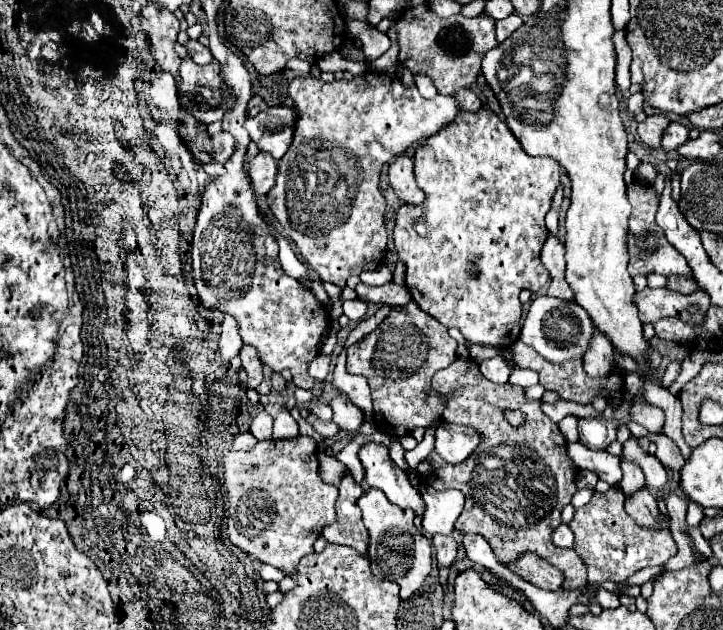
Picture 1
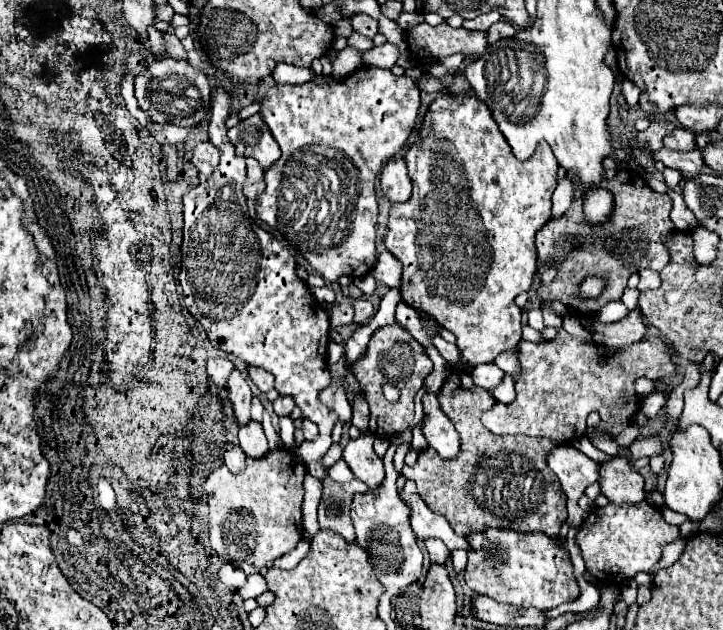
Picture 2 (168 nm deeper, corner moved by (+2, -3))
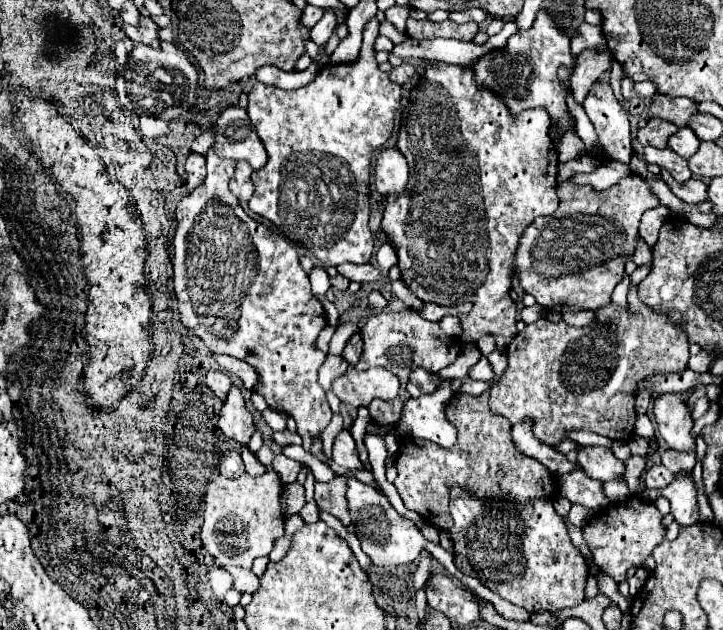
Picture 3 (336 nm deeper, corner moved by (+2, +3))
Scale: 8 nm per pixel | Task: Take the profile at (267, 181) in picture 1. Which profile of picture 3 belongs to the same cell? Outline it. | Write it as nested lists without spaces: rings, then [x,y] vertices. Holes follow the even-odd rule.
[[[239,161],[235,167],[233,177],[229,179],[229,189],[233,191],[233,195],[237,195],[237,199],[241,203],[247,203],[249,197],[253,195],[253,183],[251,183],[251,165],[245,161]]]

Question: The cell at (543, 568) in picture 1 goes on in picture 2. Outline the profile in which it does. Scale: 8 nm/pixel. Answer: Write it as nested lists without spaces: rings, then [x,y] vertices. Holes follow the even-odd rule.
[[[487,529],[485,533],[473,533],[467,537],[467,541],[471,543],[473,551],[469,551],[465,583],[473,591],[487,595],[499,603],[537,609],[553,609],[579,597],[579,585],[573,577],[573,565],[559,541],[553,541],[543,533],[523,535],[505,529]]]

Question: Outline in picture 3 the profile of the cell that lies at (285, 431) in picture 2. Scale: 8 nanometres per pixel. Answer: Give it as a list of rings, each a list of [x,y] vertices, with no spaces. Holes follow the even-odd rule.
[[[265,409],[265,411],[263,411],[263,419],[265,419],[265,423],[267,423],[273,431],[283,431],[283,429],[285,429],[287,417],[285,417],[283,413],[279,413],[279,411]]]

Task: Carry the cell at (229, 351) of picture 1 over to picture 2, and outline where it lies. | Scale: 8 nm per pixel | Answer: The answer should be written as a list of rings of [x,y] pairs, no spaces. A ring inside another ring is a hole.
[[[227,357],[207,359],[207,373],[213,379],[213,383],[217,383],[217,385],[223,385],[227,381],[231,369],[233,369],[233,361],[229,361]]]

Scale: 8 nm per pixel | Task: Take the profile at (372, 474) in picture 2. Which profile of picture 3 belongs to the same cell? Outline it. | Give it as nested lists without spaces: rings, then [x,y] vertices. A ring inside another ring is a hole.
[[[341,431],[341,433],[335,437],[331,459],[333,459],[337,465],[343,465],[343,467],[347,467],[347,469],[363,469],[363,463],[359,461],[359,455],[357,455],[355,441],[353,441],[353,437],[351,437],[349,431]]]

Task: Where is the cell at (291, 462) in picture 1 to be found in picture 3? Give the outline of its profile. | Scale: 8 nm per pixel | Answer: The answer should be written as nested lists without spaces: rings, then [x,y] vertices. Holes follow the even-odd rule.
[[[275,471],[261,477],[249,477],[243,473],[237,479],[227,479],[217,475],[207,485],[205,509],[203,509],[203,547],[221,563],[251,569],[255,557],[267,555],[277,537],[283,535],[283,515],[279,505],[281,481]],[[247,535],[247,536],[245,536]],[[247,548],[247,551],[245,551]]]

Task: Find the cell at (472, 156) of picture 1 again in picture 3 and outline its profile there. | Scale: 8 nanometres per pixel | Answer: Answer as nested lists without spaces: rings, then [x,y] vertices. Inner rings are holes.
[[[427,63],[421,81],[409,93],[409,105],[403,109],[397,149],[409,163],[409,183],[403,193],[385,197],[383,231],[399,247],[401,279],[421,301],[441,305],[473,303],[473,311],[461,317],[467,345],[475,345],[483,335],[493,335],[497,349],[505,351],[517,333],[515,303],[509,297],[517,243],[535,217],[551,215],[559,205],[555,195],[557,153],[547,133],[549,125],[551,119],[545,109],[511,115],[493,91],[477,85],[471,67],[449,63]]]

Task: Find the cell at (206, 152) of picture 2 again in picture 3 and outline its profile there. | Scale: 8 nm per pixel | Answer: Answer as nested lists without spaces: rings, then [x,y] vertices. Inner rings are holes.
[[[191,153],[187,157],[187,163],[185,163],[185,171],[187,171],[187,177],[185,177],[185,183],[187,183],[187,189],[189,193],[199,187],[205,179],[205,157],[203,155],[197,155],[197,153]]]

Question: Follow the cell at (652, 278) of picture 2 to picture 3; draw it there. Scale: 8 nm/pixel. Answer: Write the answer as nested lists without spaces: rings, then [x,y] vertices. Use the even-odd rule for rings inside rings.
[[[641,239],[637,241],[637,251],[633,253],[633,261],[635,261],[635,265],[643,265],[643,263],[649,263],[653,257],[651,257],[651,249],[645,245],[645,243],[641,243]]]

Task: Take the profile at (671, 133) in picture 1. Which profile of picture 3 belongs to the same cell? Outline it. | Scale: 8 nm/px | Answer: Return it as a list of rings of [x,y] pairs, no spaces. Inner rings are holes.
[[[683,127],[683,129],[679,129],[679,131],[669,139],[669,147],[671,147],[677,155],[689,159],[691,155],[697,153],[699,141],[695,139],[695,133],[693,133],[689,127]]]

